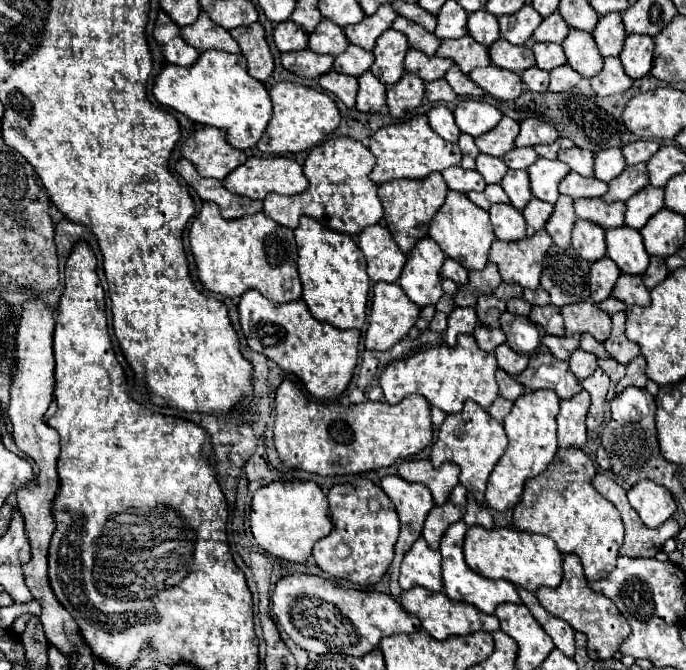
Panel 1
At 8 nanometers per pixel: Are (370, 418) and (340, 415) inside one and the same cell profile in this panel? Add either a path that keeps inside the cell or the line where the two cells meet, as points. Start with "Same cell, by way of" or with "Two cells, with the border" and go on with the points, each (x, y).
Same cell, by way of (355, 413)

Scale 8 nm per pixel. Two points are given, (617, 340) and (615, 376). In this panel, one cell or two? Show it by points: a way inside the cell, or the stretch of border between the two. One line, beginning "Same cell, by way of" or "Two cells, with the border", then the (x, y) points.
Two cells, with the border (609, 357), (612, 357), (614, 360), (617, 360), (618, 362), (620, 362), (620, 364), (626, 365)

